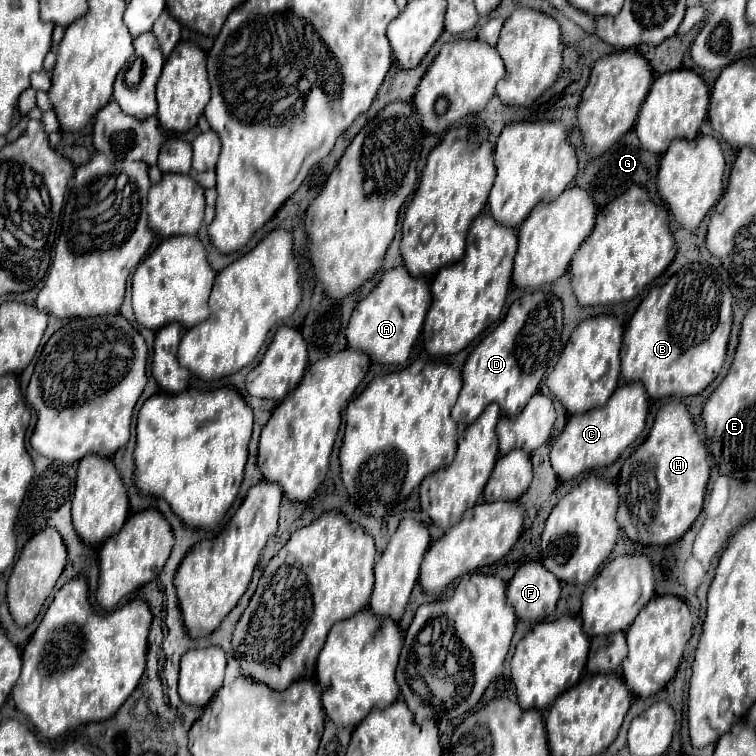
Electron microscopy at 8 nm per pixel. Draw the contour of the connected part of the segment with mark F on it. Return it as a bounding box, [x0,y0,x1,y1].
[507,562,559,624]

